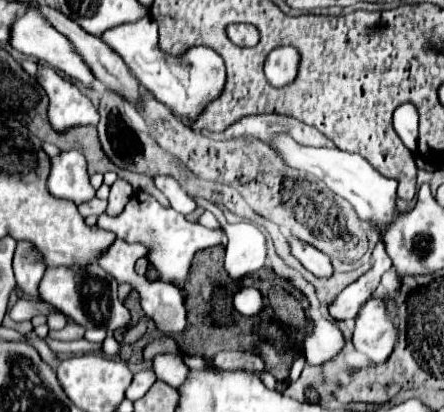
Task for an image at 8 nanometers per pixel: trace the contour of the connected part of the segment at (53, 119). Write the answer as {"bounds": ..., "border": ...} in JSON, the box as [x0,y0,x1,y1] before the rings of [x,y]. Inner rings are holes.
{"bounds":[38,65,98,131],"border":[[[44,65],[40,67],[38,81],[50,97],[48,119],[56,131],[62,131],[74,125],[96,125],[98,123],[98,111],[72,81],[64,79],[52,67],[44,67]]]}

